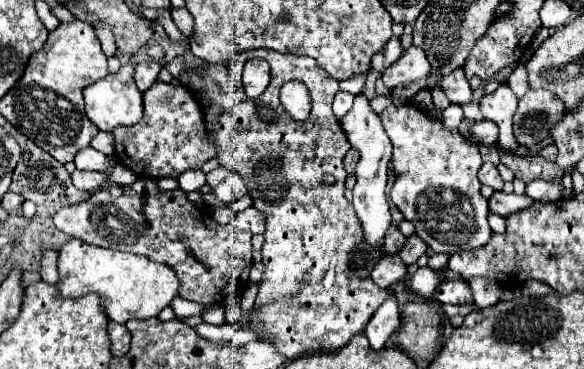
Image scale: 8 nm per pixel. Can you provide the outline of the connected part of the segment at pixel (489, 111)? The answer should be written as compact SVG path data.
M502 84L494 94L488 94L480 102L480 112L486 120L496 122L500 128L500 144L506 146L506 150L518 150L518 144L514 142L512 134L512 116L518 108L518 98L512 92L508 84Z

